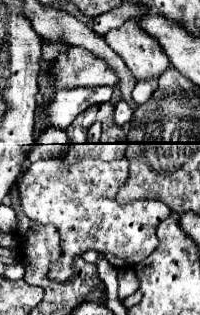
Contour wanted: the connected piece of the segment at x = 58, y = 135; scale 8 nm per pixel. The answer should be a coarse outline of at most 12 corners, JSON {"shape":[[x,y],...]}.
{"shape":[[47,128],[35,140],[39,144],[66,141],[64,130]]}

